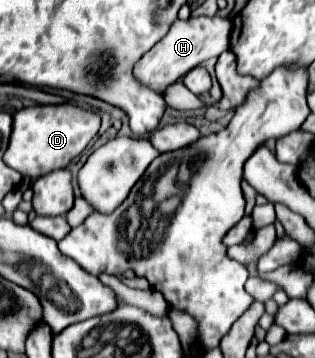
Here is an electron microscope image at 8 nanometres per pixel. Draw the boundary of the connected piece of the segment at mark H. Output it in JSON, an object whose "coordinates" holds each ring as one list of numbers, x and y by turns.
{"coordinates":[[199,16,189,20,175,20,169,28,169,32,133,66,133,76,139,84,163,92,167,86,171,86,177,78,185,76,191,68,199,66,203,60,217,58,225,50,229,49,229,34,231,34,231,22,229,18,217,18,217,16]]}

